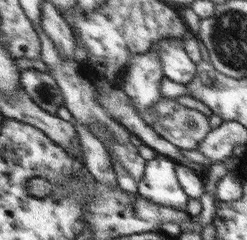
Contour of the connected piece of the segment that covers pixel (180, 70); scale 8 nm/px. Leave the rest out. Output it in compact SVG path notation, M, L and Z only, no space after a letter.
M179 38L156 41L153 50L161 54L163 71L167 78L189 86L198 77L198 63L189 56L185 44Z

